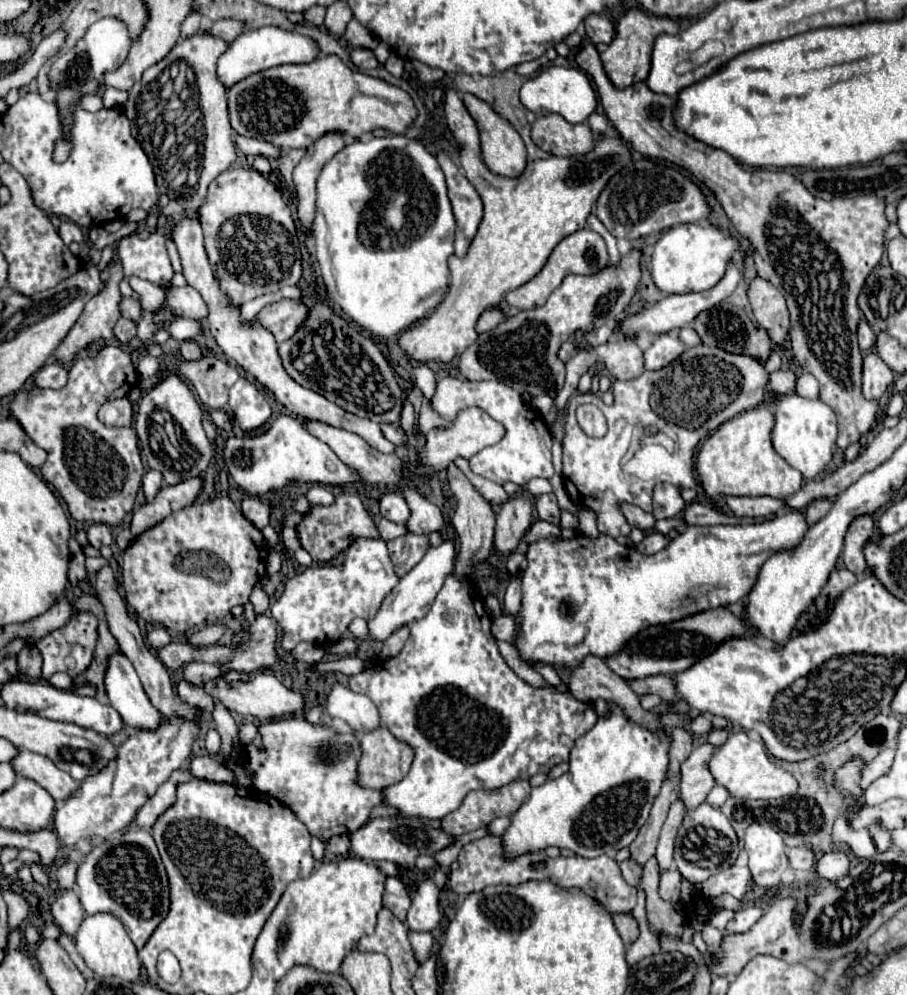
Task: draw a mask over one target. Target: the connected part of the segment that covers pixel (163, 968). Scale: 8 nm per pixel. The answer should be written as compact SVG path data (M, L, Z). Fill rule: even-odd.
M169 951L159 955L157 971L163 979L179 979L181 977L181 967L177 965L177 957L173 957L173 953L169 953Z

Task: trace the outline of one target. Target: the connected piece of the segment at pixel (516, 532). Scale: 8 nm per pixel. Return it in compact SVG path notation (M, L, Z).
M517 495L501 505L495 525L495 553L505 557L515 551L525 531L531 527L531 501Z

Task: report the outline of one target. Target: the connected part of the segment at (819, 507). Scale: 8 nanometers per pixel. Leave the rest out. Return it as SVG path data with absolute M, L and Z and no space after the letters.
M817 499L817 501L811 501L809 507L805 509L805 517L807 517L809 525L817 523L817 521L831 509L831 505L833 505L833 503L831 503L829 499Z

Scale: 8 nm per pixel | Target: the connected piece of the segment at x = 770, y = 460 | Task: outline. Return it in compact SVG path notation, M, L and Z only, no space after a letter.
M759 405L737 417L725 421L715 433L711 433L697 453L697 475L705 493L719 501L729 495L759 497L769 495L787 499L803 485L803 475L793 469L783 457L779 457L771 445L773 411L767 405Z

